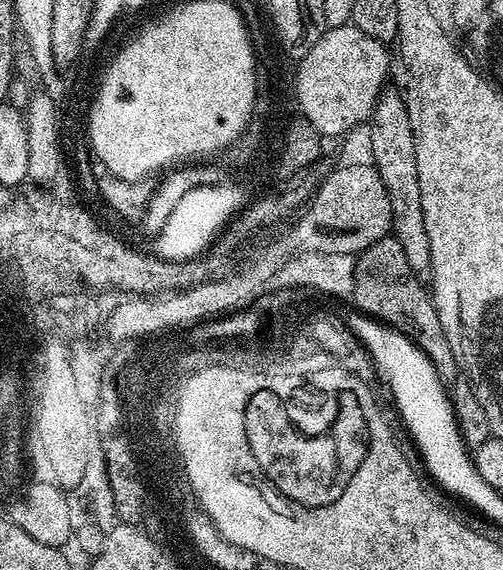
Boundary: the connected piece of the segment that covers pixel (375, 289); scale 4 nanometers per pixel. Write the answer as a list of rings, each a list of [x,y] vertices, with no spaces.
[[[389,235],[372,243],[368,251],[360,255],[356,264],[359,302],[357,312],[373,317],[374,320],[412,339],[412,343],[416,343],[416,347],[420,347],[420,351],[428,355],[439,377],[443,373],[450,377],[457,376],[460,371],[458,360],[448,343],[448,335],[444,335],[444,327],[440,327],[440,315],[434,306],[433,296],[428,292],[427,286],[414,274],[412,267],[408,267],[408,259],[404,259],[404,251],[397,239]]]

